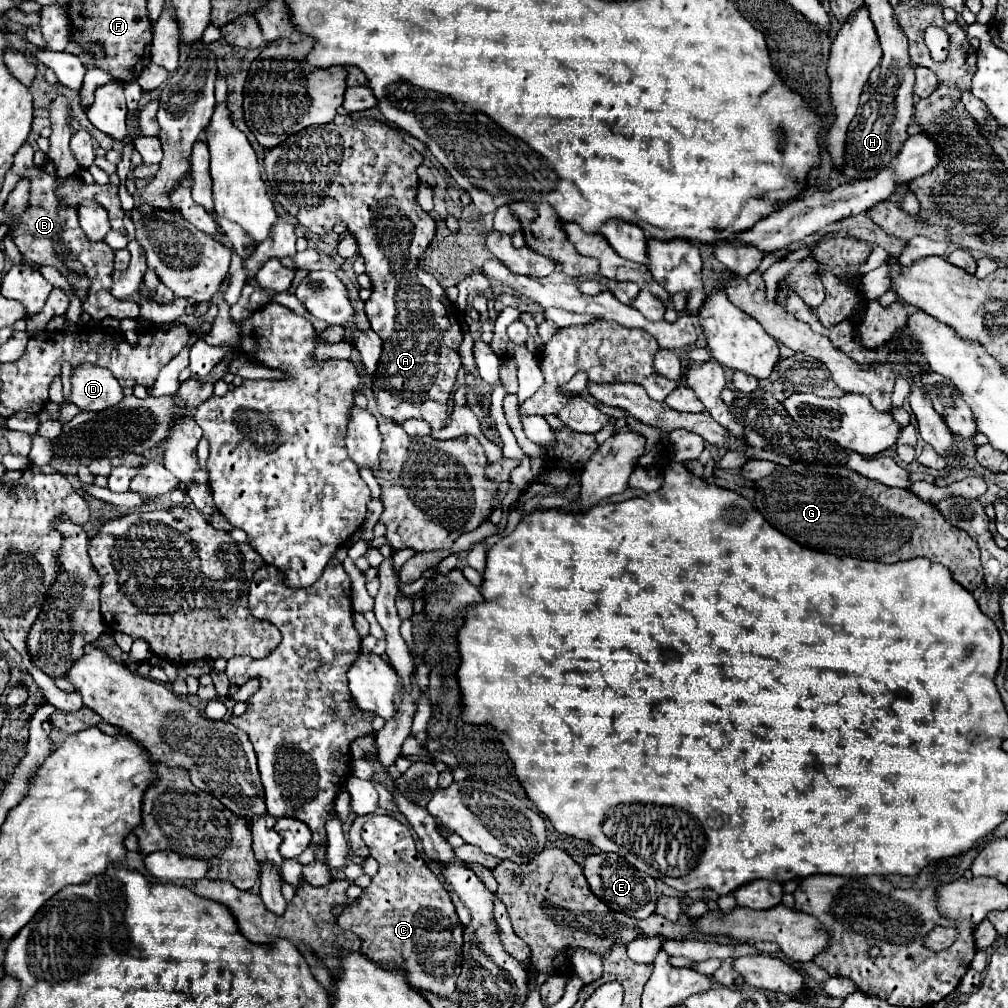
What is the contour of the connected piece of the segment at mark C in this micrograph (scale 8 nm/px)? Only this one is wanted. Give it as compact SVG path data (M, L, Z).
M373 814L363 826L363 840L371 850L371 856L379 862L379 872L373 876L371 886L363 890L361 898L351 904L349 916L337 916L341 928L359 934L363 944L363 954L373 958L385 968L403 968L409 972L411 986L431 992L439 998L447 998L455 992L455 980L461 970L461 946L463 946L463 926L451 904L451 898L443 882L427 868L427 862L417 854L413 836L405 824L393 816Z

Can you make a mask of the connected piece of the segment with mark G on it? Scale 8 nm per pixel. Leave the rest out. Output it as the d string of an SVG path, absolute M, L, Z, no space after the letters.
M803 462L757 480L755 490L755 506L763 518L807 548L887 564L927 556L947 566L969 592L983 586L977 542L965 530L951 526L935 504L917 498L911 490L883 486L853 470Z

